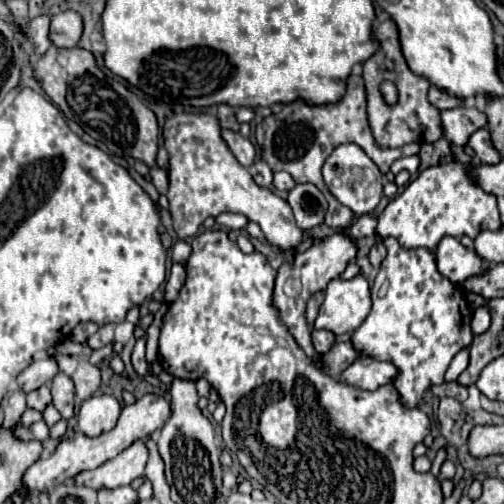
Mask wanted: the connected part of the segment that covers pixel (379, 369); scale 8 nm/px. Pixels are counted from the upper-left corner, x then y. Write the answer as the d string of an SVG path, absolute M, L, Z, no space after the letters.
M361 356L351 364L351 368L341 372L341 380L357 386L361 390L377 390L379 386L391 384L397 378L399 370L391 362L381 362L371 356Z

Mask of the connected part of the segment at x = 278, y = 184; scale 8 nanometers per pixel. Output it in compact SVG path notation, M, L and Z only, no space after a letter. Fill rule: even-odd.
M275 172L273 174L273 186L277 190L291 190L295 186L295 180L287 172Z

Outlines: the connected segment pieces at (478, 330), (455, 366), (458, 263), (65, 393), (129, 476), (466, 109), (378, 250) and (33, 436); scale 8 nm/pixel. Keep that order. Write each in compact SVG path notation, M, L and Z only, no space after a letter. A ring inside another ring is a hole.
M483 304L483 306L479 306L479 308L475 310L475 316L473 316L473 320L471 320L471 330L473 330L475 336L479 336L479 334L487 332L489 324L491 324L491 316L489 316L487 306Z
M467 346L465 350L461 350L461 352L453 358L453 362L451 362L445 378L447 378L447 380L457 380L457 376L467 368L467 364L469 364L469 346Z
M443 238L435 252L437 268L451 282L461 284L473 276L481 276L489 270L485 260L475 252L465 248L457 238Z
M59 372L55 378L53 378L53 384L51 384L51 394L53 394L53 406L61 412L63 418L73 418L73 408L75 408L75 386L73 386L73 380Z
M147 438L133 442L129 448L125 448L121 454L115 458L107 460L95 470L85 470L75 476L77 484L89 486L93 490L103 488L119 488L131 484L135 478L143 476L145 464L149 458L149 448L147 448Z
M459 106L441 112L443 132L455 146L465 146L473 132L487 126L487 116L475 106Z
M377 242L377 244L371 248L371 252L369 252L369 260L371 260L371 264L373 264L375 268L381 266L381 262L385 260L385 256L387 256L387 250L385 250L383 242Z
M41 420L41 422L35 422L29 430L27 428L15 428L15 436L19 438L25 438L25 440L49 440L49 426Z

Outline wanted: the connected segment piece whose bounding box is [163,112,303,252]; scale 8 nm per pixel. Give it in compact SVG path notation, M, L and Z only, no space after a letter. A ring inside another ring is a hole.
M175 114L163 126L165 148L169 152L169 212L173 216L175 232L181 240L193 238L207 216L223 212L239 212L257 222L267 242L283 252L295 250L303 242L303 230L295 224L287 200L275 196L269 188L261 188L251 178L249 170L237 162L221 140L221 126L209 114Z

